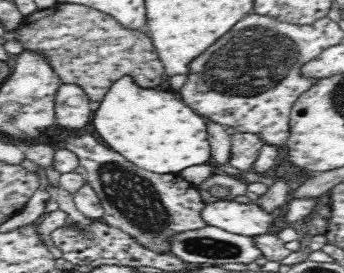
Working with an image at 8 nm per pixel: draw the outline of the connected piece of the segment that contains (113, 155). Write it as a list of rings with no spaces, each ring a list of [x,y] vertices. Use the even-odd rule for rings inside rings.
[[[62,130],[58,138],[62,148],[74,153],[80,166],[86,170],[85,181],[98,195],[105,211],[101,221],[108,226],[127,232],[154,252],[168,253],[168,237],[175,232],[196,230],[207,225],[201,217],[205,203],[200,191],[180,174],[152,174],[140,170],[90,134]]]

